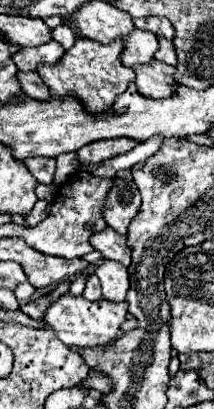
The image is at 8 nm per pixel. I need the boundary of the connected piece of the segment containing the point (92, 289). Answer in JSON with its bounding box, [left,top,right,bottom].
[82,274,102,300]

